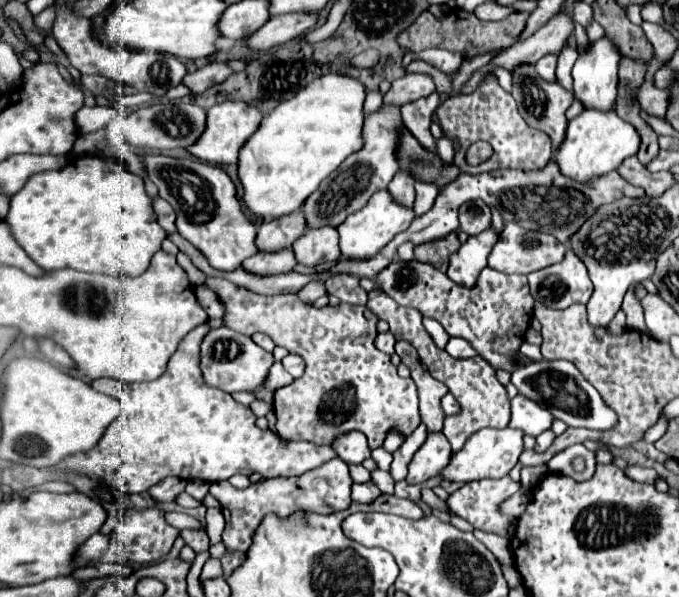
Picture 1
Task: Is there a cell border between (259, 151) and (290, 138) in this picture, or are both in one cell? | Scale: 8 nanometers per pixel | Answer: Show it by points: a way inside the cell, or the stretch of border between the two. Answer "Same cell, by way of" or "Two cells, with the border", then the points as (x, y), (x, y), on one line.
Same cell, by way of (274, 144)

